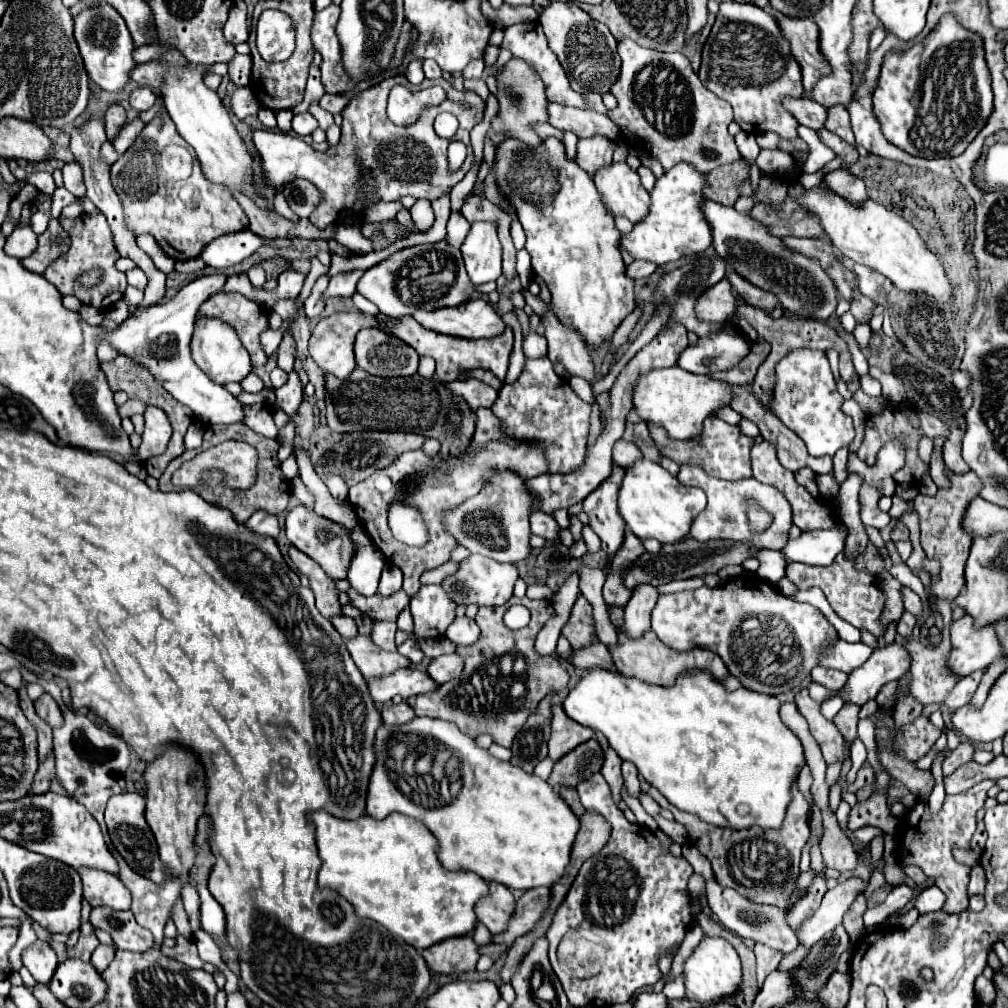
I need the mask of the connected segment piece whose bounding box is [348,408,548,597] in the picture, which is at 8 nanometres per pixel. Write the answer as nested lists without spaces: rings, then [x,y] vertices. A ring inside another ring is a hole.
[[[478,408],[476,418],[478,418],[476,432],[470,440],[470,446],[462,454],[442,458],[440,454],[428,456],[424,450],[404,452],[390,466],[376,470],[370,478],[366,478],[364,482],[350,488],[348,500],[354,506],[354,512],[358,514],[360,524],[370,534],[374,546],[380,552],[384,552],[386,560],[394,562],[402,570],[402,589],[409,597],[413,597],[420,590],[422,572],[448,562],[452,548],[458,546],[458,542],[452,536],[448,536],[448,532],[444,530],[444,526],[440,522],[440,514],[444,510],[454,508],[454,506],[462,504],[466,498],[478,494],[482,490],[482,486],[486,486],[486,482],[490,482],[490,476],[494,476],[498,472],[508,470],[526,480],[526,478],[540,476],[548,470],[546,458],[536,446],[522,444],[522,442],[502,436],[500,420],[492,414],[492,410]],[[394,502],[402,502],[402,504],[408,504],[408,506],[414,506],[420,510],[420,514],[426,522],[426,528],[428,528],[426,546],[420,546],[420,548],[406,546],[392,536],[392,532],[388,528],[388,510]]]

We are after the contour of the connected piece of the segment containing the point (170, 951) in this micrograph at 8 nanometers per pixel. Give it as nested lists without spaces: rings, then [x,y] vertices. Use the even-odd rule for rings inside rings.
[[[182,934],[176,936],[176,946],[166,948],[164,954],[170,956],[170,958],[174,958],[174,960],[178,960],[178,962],[182,962],[182,964],[186,964],[188,968],[196,968],[196,970],[204,970],[204,972],[214,972],[216,970],[214,964],[208,964],[208,962],[204,962],[198,956],[198,950],[196,950],[194,940],[192,938],[186,938]]]

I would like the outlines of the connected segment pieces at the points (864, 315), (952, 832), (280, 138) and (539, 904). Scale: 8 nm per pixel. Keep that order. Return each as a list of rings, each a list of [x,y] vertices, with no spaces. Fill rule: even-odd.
[[[858,276],[854,282],[855,298],[850,304],[850,312],[856,319],[857,324],[868,324],[868,316],[876,307],[876,304],[868,297],[862,296],[858,290]]]
[[[984,780],[980,784],[976,784],[974,788],[956,794],[956,796],[946,796],[943,802],[942,810],[932,816],[926,804],[926,798],[918,798],[918,804],[906,812],[906,818],[900,826],[900,832],[916,832],[910,842],[900,844],[900,860],[906,864],[916,864],[918,868],[922,868],[924,874],[928,876],[936,876],[936,886],[948,896],[944,910],[958,914],[964,912],[968,908],[968,896],[966,896],[966,886],[968,886],[968,874],[970,868],[962,866],[954,860],[952,856],[952,848],[970,848],[970,838],[976,830],[976,812],[984,806],[986,800],[986,792],[994,786],[994,780]]]
[[[398,74],[394,78],[382,80],[380,84],[376,84],[372,88],[362,90],[358,96],[354,96],[350,100],[350,104],[342,110],[342,116],[344,116],[342,140],[338,146],[332,146],[326,154],[314,152],[314,148],[310,148],[302,138],[288,136],[288,134],[276,134],[276,132],[268,132],[268,130],[252,130],[252,142],[262,160],[266,184],[272,190],[280,192],[284,188],[284,184],[294,178],[306,178],[322,190],[324,202],[318,205],[309,220],[318,229],[324,230],[329,225],[343,223],[344,218],[353,219],[350,221],[355,221],[356,216],[357,219],[361,218],[364,202],[358,198],[358,184],[356,184],[358,178],[364,178],[360,166],[372,170],[372,176],[376,178],[376,194],[372,194],[374,186],[368,180],[362,180],[364,192],[368,194],[368,198],[372,202],[378,202],[378,200],[396,202],[398,198],[402,198],[406,194],[410,194],[414,198],[436,200],[446,190],[450,190],[454,184],[458,184],[466,176],[466,172],[470,170],[472,160],[474,160],[468,134],[482,120],[482,110],[484,110],[484,102],[480,100],[478,94],[458,92],[444,78],[442,80],[424,80],[420,86],[414,86],[408,82],[406,76]],[[394,84],[402,84],[410,90],[422,90],[422,88],[440,84],[448,92],[448,96],[446,96],[448,100],[436,108],[424,110],[424,114],[420,116],[420,120],[416,124],[396,126],[386,116],[386,100],[388,100],[388,92]],[[440,112],[452,112],[460,120],[460,128],[452,140],[460,140],[468,146],[468,156],[466,156],[464,166],[454,174],[448,172],[448,182],[446,182],[446,148],[448,148],[450,140],[438,138],[432,128],[432,122]]]
[[[534,888],[534,890],[526,890],[518,902],[516,902],[516,910],[510,916],[510,926],[508,930],[504,930],[502,934],[492,936],[492,942],[504,942],[508,946],[512,946],[512,942],[518,936],[524,936],[526,932],[530,932],[534,928],[534,924],[542,918],[542,914],[548,908],[548,898],[550,898],[550,888]]]

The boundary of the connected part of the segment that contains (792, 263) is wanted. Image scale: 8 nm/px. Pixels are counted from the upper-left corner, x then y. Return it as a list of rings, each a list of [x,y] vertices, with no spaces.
[[[704,200],[700,210],[710,222],[712,246],[716,254],[726,260],[730,270],[742,274],[742,278],[754,282],[758,288],[776,294],[782,308],[790,312],[800,312],[814,320],[826,320],[834,314],[838,304],[836,288],[818,262],[788,250],[780,238],[770,236],[762,224],[754,222],[746,214],[736,212],[732,206]]]

